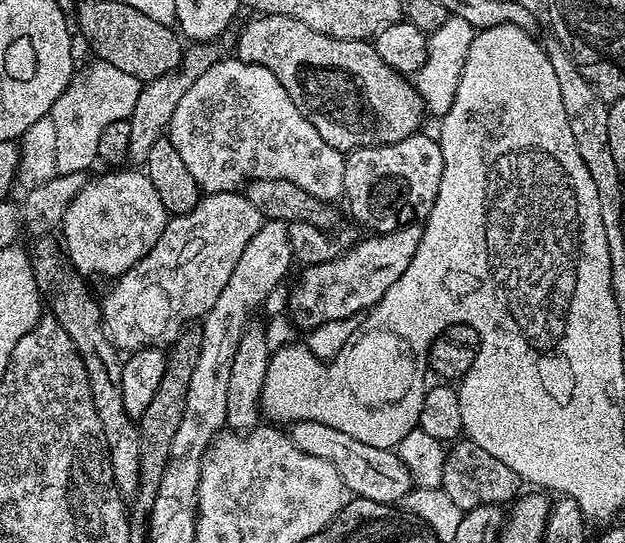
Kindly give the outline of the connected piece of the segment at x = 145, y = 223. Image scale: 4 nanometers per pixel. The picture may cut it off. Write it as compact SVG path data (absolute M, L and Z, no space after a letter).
M115 168L112 174L103 174L100 178L84 181L83 187L77 192L77 196L73 196L71 203L65 208L61 229L63 229L63 238L61 237L62 245L65 247L65 253L72 266L84 276L90 274L100 274L106 280L114 280L120 274L124 274L129 268L133 268L133 264L137 264L137 260L141 260L149 252L149 248L153 248L153 244L157 244L157 236L161 236L161 232L165 228L169 217L165 204L161 204L161 196L157 196L157 192L151 186L151 182L147 178L146 173L139 168L131 168L135 170L123 170L127 168Z

